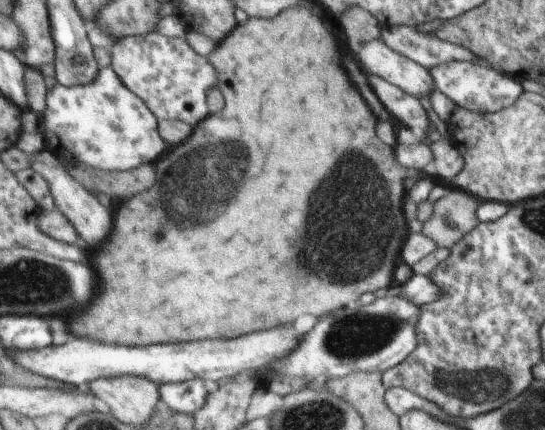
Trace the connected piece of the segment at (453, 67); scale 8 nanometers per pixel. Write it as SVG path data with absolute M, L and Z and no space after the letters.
M454 60L435 65L429 71L433 76L433 84L454 101L456 106L480 113L492 113L510 107L521 97L524 88L514 78L475 62Z

